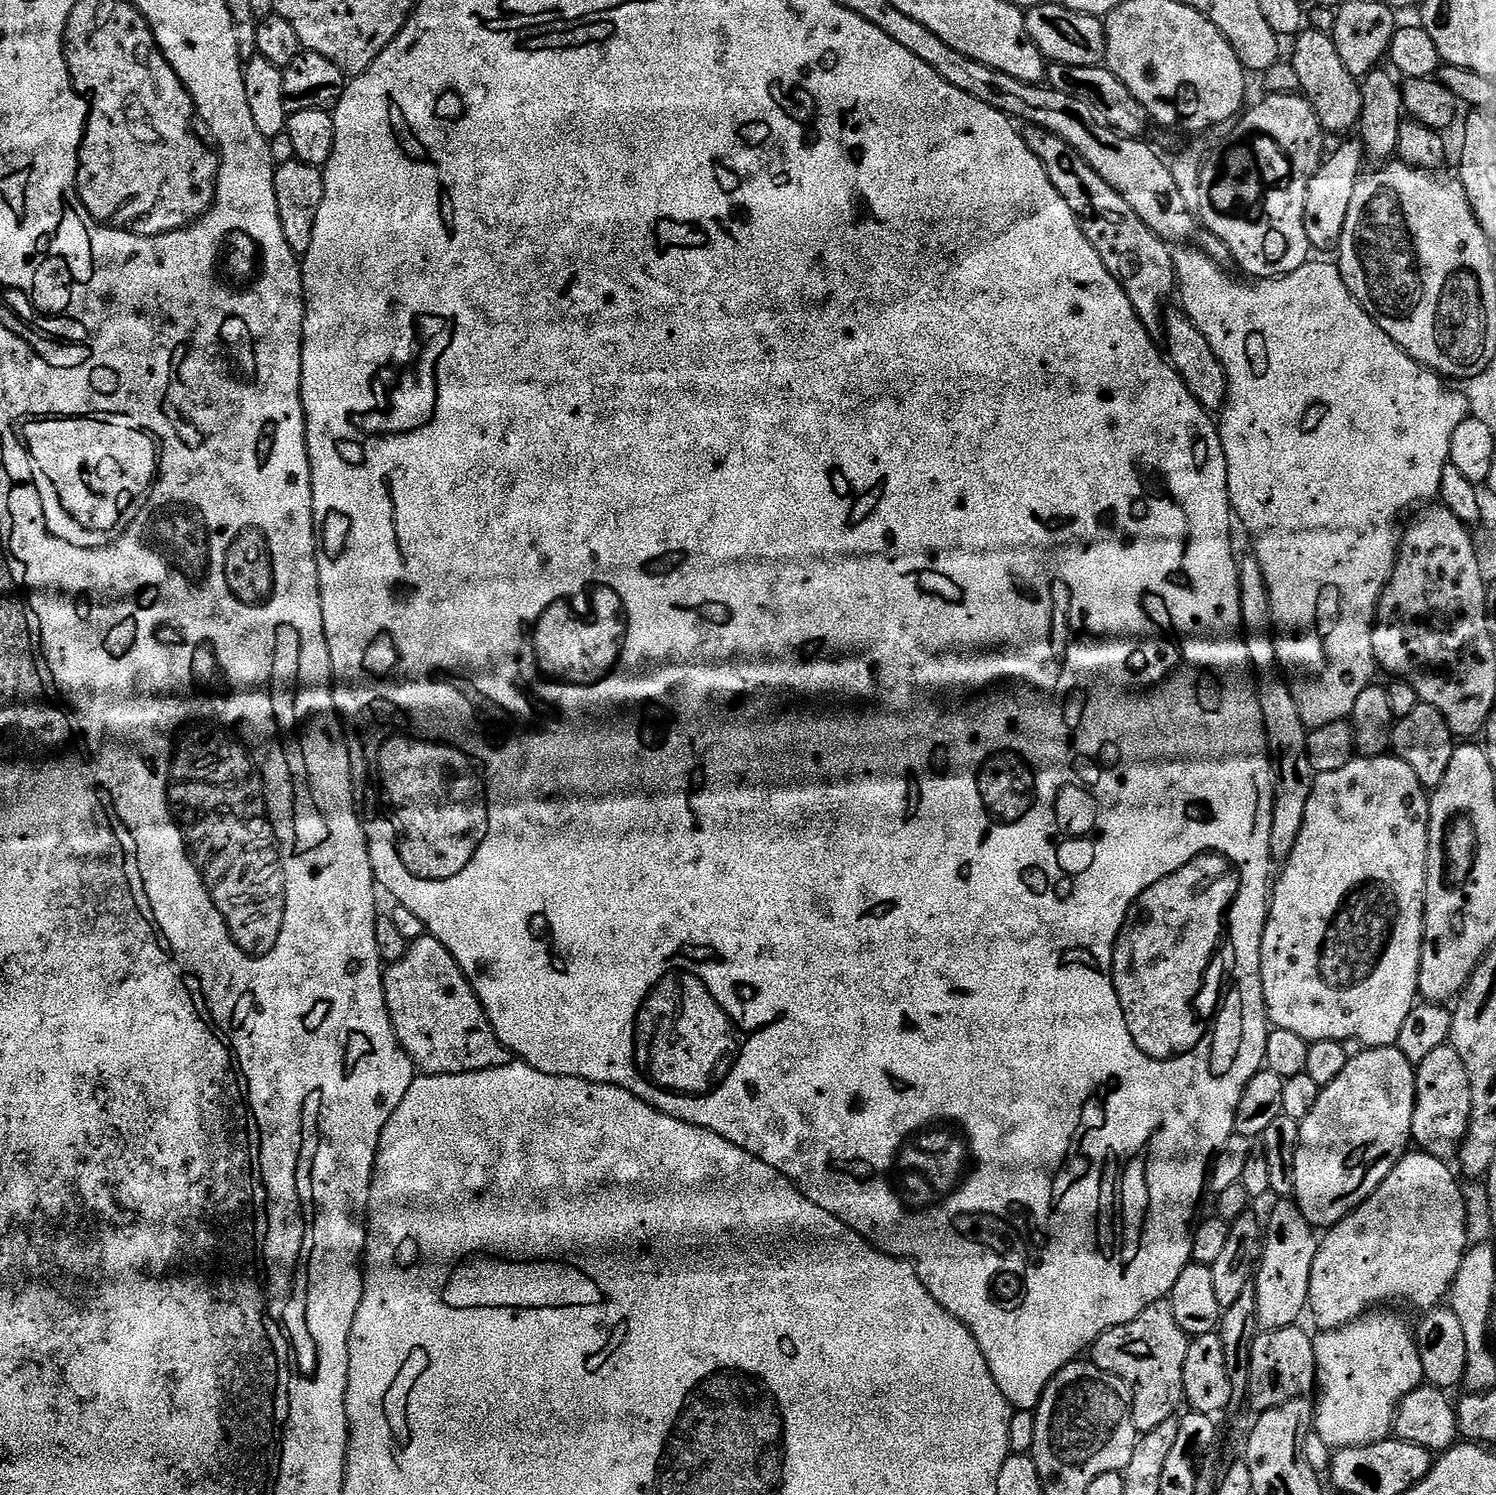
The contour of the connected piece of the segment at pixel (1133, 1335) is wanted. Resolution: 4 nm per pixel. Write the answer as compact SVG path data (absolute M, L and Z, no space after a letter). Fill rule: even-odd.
M1165 1298L1142 1310L1134 1322L1106 1330L1092 1345L1091 1363L1122 1378L1131 1388L1137 1433L1155 1430L1162 1426L1162 1422L1173 1419L1181 1411L1185 1403L1184 1367L1189 1339L1182 1326L1178 1326L1178 1318L1174 1318L1171 1299Z

